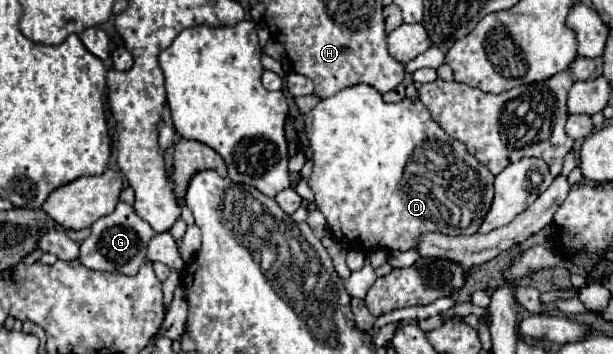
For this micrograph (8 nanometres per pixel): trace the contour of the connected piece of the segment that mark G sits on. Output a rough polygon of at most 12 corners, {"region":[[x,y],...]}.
{"region":[[119,202],[91,226],[79,262],[133,276],[151,226]]}

